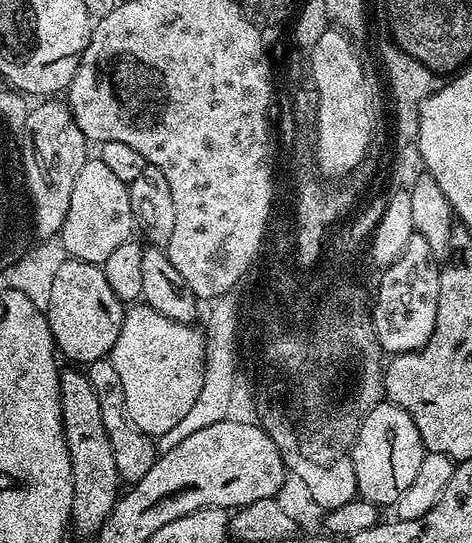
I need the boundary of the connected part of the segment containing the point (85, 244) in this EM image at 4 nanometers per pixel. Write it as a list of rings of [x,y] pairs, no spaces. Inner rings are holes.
[[[99,159],[86,160],[75,180],[69,211],[58,234],[58,241],[64,244],[64,249],[68,252],[65,254],[78,261],[103,266],[112,252],[133,236],[132,229],[134,233],[128,185],[122,183],[122,179],[117,179],[107,169],[106,163]]]

